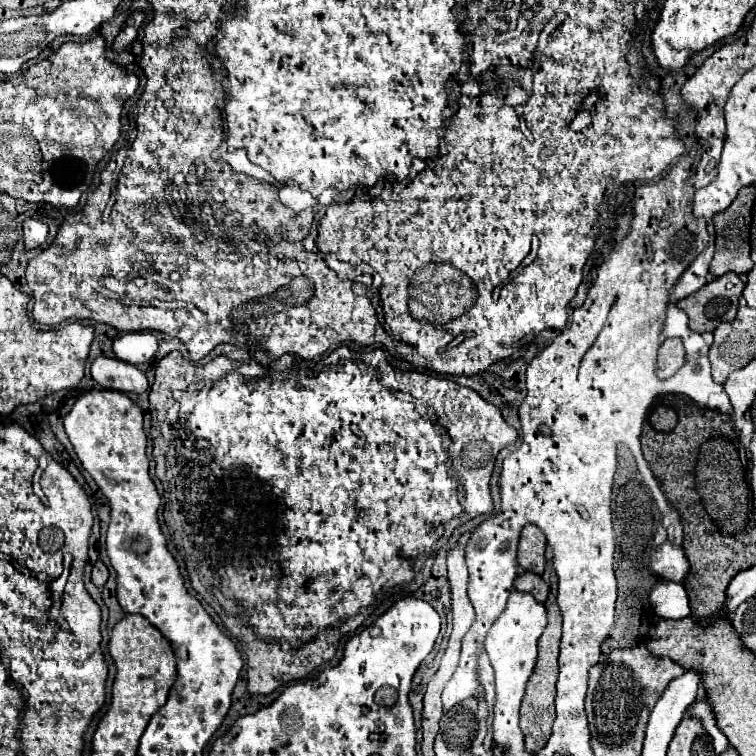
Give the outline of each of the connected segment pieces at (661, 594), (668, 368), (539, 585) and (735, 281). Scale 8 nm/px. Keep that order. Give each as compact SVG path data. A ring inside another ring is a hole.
M658 579L650 591L650 605L655 614L663 619L680 619L690 615L688 595L682 583L670 579Z
M678 337L666 339L658 349L656 375L660 379L672 377L684 365L684 357L686 357L686 351L684 351L684 345L682 345L682 339L678 339Z
M522 573L516 577L514 581L514 589L520 591L520 593L530 593L538 603L544 603L546 597L548 597L548 585L542 581L540 575L536 573Z
M726 273L706 283L700 291L682 299L680 307L690 317L690 329L696 333L714 331L720 323L732 321L738 311L738 299L746 283L738 273Z

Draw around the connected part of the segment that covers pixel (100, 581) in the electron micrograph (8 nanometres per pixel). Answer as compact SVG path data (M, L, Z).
M96 561L92 567L92 583L102 589L106 581L108 581L108 567L102 561Z

